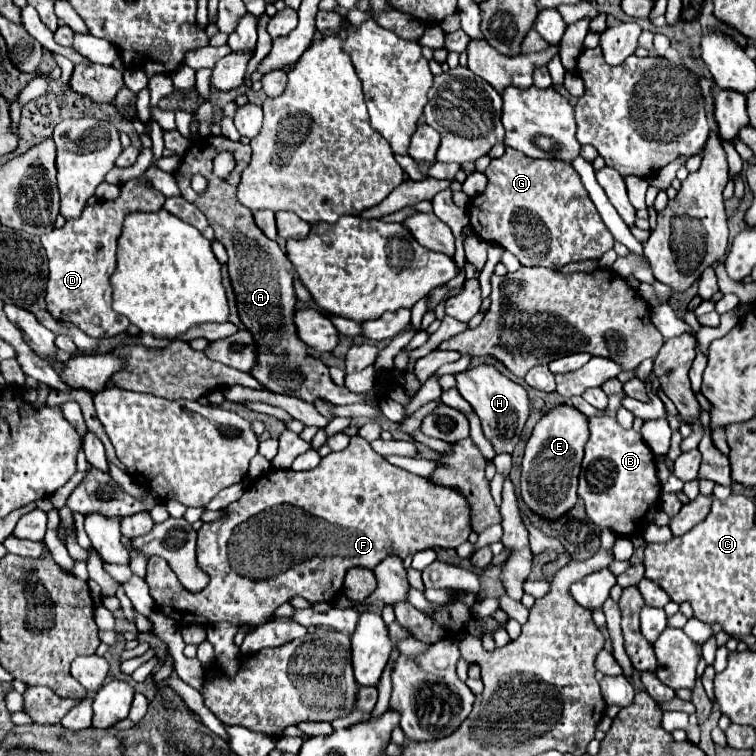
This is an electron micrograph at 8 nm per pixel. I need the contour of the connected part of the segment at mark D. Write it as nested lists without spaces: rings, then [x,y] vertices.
[[[129,180],[121,188],[117,200],[99,200],[87,206],[77,220],[69,220],[63,228],[55,228],[41,236],[41,242],[49,258],[49,282],[47,282],[47,310],[57,320],[69,320],[79,326],[87,336],[107,338],[127,332],[127,318],[109,316],[111,310],[111,282],[109,276],[115,272],[115,248],[121,234],[121,226],[131,212],[155,212],[163,206],[165,196],[147,188],[145,180]]]

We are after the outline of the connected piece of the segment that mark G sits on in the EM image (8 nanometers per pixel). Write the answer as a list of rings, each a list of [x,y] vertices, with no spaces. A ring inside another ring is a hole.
[[[507,148],[501,158],[491,160],[483,174],[487,176],[487,188],[479,196],[471,198],[467,206],[469,226],[473,228],[475,236],[483,238],[485,242],[499,244],[501,248],[517,256],[521,266],[543,266],[551,270],[561,270],[571,262],[599,260],[607,250],[613,248],[611,232],[603,224],[595,204],[581,184],[579,174],[569,162],[559,162],[559,158],[535,160],[523,156],[513,148]]]

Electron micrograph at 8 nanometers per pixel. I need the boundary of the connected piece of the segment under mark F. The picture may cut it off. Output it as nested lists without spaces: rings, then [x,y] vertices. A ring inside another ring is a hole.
[[[353,436],[345,450],[331,452],[313,470],[267,472],[265,476],[257,478],[239,500],[231,502],[225,512],[227,514],[223,518],[203,524],[197,532],[197,560],[199,566],[209,574],[209,584],[205,590],[197,594],[187,592],[163,558],[149,558],[145,582],[149,584],[149,594],[157,604],[155,610],[173,618],[179,628],[191,622],[203,626],[217,622],[261,626],[273,618],[281,604],[295,596],[303,596],[313,604],[331,604],[343,592],[343,578],[347,570],[357,566],[373,570],[383,558],[387,558],[387,554],[395,554],[405,560],[407,556],[427,548],[457,548],[459,544],[467,542],[471,534],[469,506],[457,490],[437,486],[427,478],[415,476],[385,462],[385,458],[375,454],[369,442],[361,436]],[[295,514],[305,514],[303,518],[311,518],[313,522],[307,528],[303,528],[305,520],[301,520],[301,528],[285,524],[285,520],[293,518]],[[317,522],[323,522],[325,526],[331,524],[331,530],[321,526],[315,528]]]

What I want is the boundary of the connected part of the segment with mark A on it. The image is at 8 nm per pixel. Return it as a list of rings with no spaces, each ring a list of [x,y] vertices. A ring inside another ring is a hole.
[[[207,136],[199,138],[199,152],[193,152],[193,156],[187,156],[187,162],[181,162],[179,168],[173,172],[177,186],[181,190],[181,196],[195,204],[209,220],[211,228],[215,230],[217,240],[225,246],[229,254],[229,278],[231,286],[235,290],[237,298],[237,310],[239,318],[245,326],[247,332],[251,332],[255,348],[257,348],[257,362],[255,370],[251,370],[251,376],[267,390],[273,394],[285,394],[285,396],[295,396],[303,402],[331,402],[331,404],[353,404],[353,402],[363,402],[365,394],[351,394],[345,386],[335,386],[329,378],[327,366],[311,358],[307,352],[307,346],[299,340],[297,328],[293,322],[295,316],[295,270],[289,258],[281,252],[277,242],[269,240],[253,222],[251,210],[247,210],[239,200],[235,198],[235,190],[239,184],[239,178],[243,170],[247,168],[251,158],[251,146],[243,146],[241,142],[233,142],[225,136]],[[221,150],[231,150],[235,154],[237,166],[227,178],[217,178],[213,174],[213,158]],[[193,174],[203,174],[209,180],[209,188],[205,194],[197,194],[191,188],[191,176]]]

